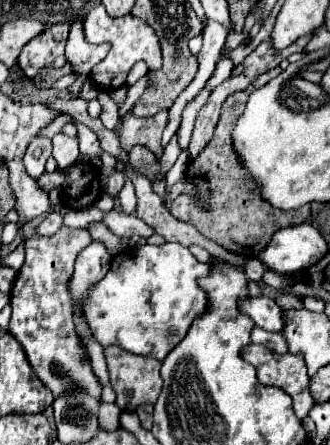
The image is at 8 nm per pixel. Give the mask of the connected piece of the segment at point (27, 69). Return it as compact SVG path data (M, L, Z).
M70 23L50 25L42 35L34 37L26 45L26 49L22 49L18 57L18 67L28 81L34 81L42 73L42 67L58 69L66 65L64 45L68 39L68 31Z

